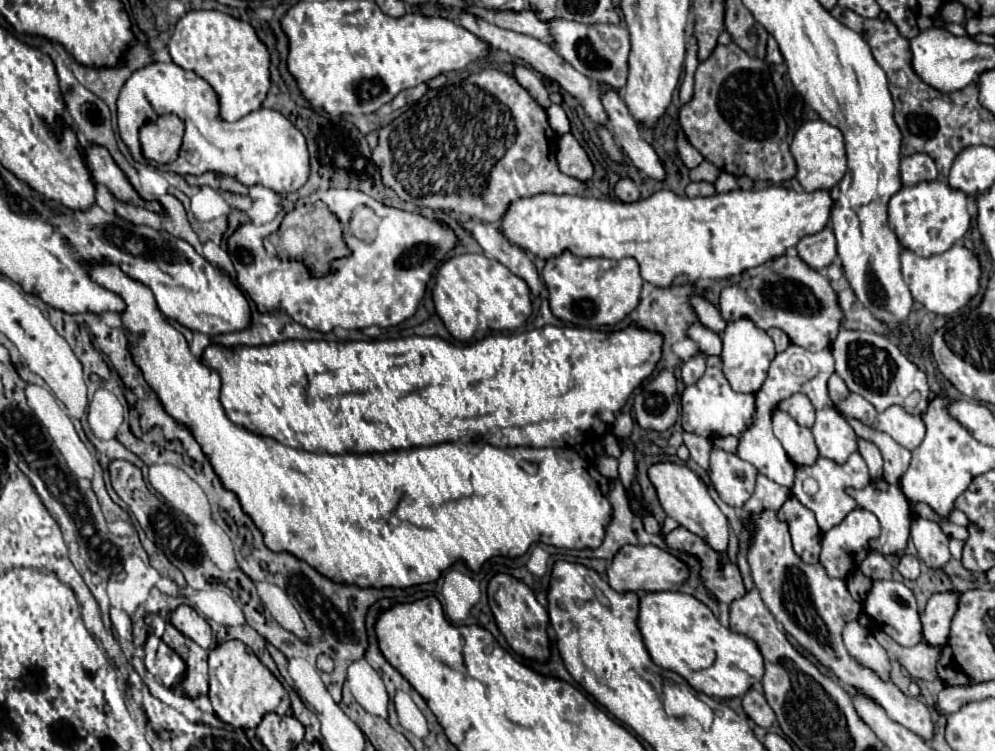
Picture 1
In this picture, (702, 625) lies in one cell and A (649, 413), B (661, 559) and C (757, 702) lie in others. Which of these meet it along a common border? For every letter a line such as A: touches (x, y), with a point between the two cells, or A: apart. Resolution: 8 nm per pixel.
A: apart
B: touches (658, 591)
C: touches (749, 689)

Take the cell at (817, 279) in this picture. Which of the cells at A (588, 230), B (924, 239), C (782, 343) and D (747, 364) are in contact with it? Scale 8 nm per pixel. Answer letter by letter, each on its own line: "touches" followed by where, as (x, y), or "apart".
A: touches (772, 259)
B: apart
C: touches (783, 331)
D: touches (750, 320)

